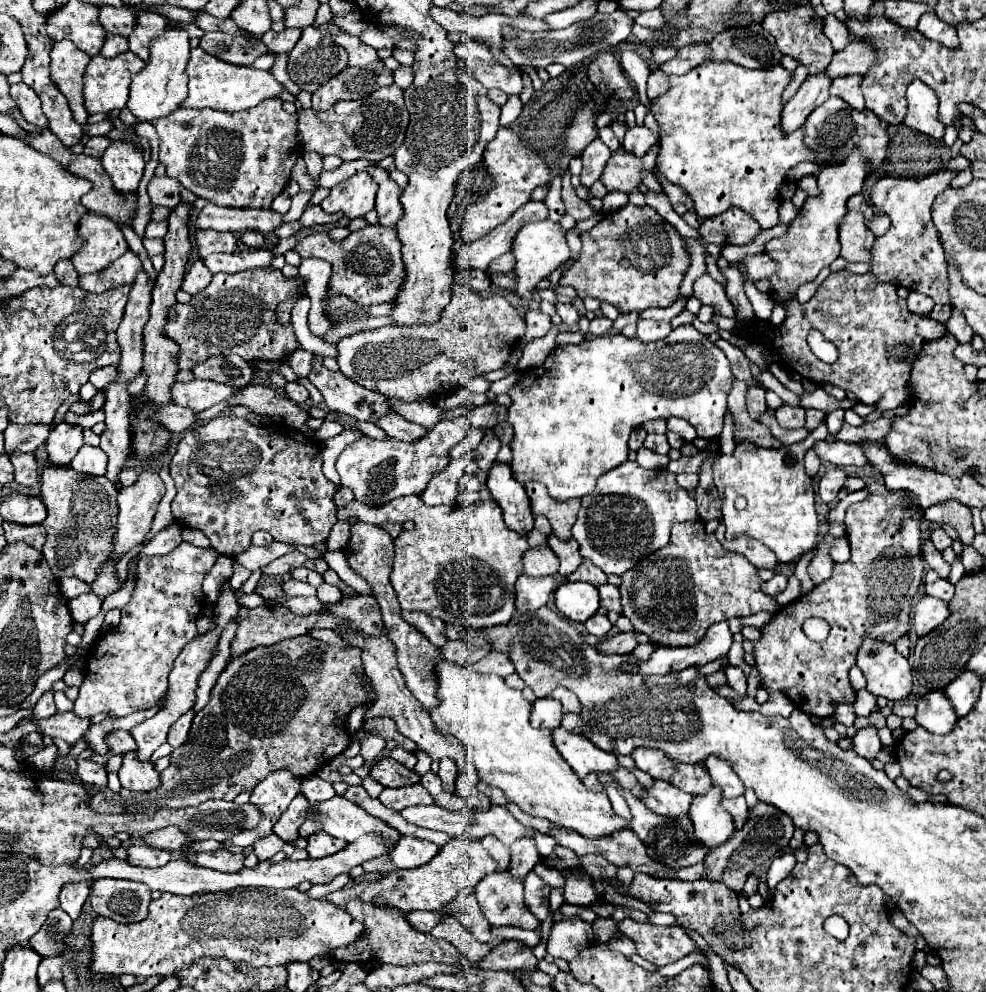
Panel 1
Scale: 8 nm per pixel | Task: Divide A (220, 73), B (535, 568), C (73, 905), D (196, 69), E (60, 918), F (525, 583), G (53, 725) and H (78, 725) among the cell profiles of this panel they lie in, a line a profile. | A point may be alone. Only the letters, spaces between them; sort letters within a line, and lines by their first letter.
A D
B
C
E
F
G H

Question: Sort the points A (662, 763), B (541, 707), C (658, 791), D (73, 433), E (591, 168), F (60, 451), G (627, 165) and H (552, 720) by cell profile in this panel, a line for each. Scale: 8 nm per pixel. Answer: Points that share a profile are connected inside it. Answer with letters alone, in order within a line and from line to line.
A
B H
C
D F
E
G

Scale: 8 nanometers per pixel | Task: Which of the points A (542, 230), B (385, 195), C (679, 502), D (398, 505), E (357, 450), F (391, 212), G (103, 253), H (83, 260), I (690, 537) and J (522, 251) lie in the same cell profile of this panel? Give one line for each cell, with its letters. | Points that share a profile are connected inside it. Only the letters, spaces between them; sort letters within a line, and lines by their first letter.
A J
B F
C
D
E
G H
I

